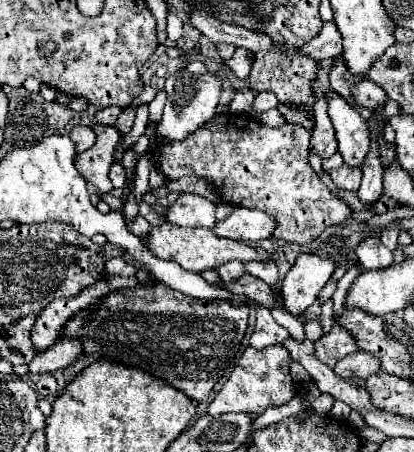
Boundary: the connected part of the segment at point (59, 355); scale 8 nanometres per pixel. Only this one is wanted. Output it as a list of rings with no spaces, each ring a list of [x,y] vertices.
[[[71,338],[71,340],[61,340],[55,342],[51,348],[47,348],[45,352],[39,352],[31,362],[29,362],[29,370],[31,374],[47,374],[47,372],[55,372],[61,368],[67,368],[71,362],[75,362],[75,358],[81,354],[81,342]]]

